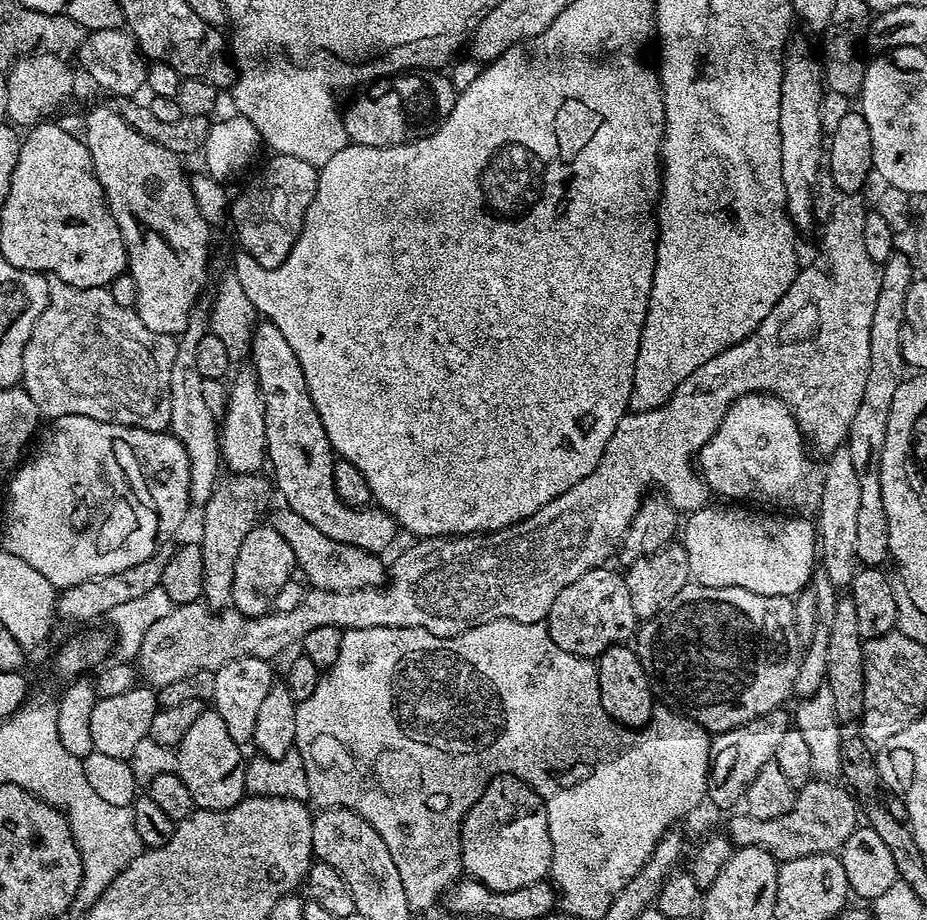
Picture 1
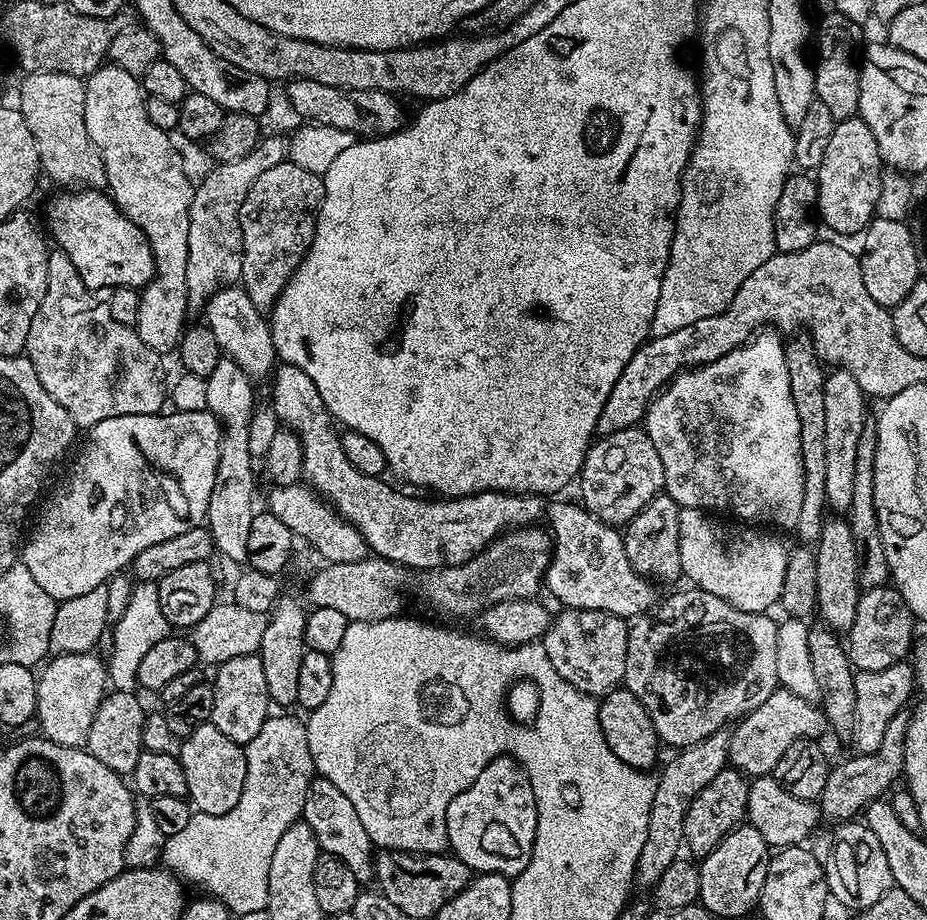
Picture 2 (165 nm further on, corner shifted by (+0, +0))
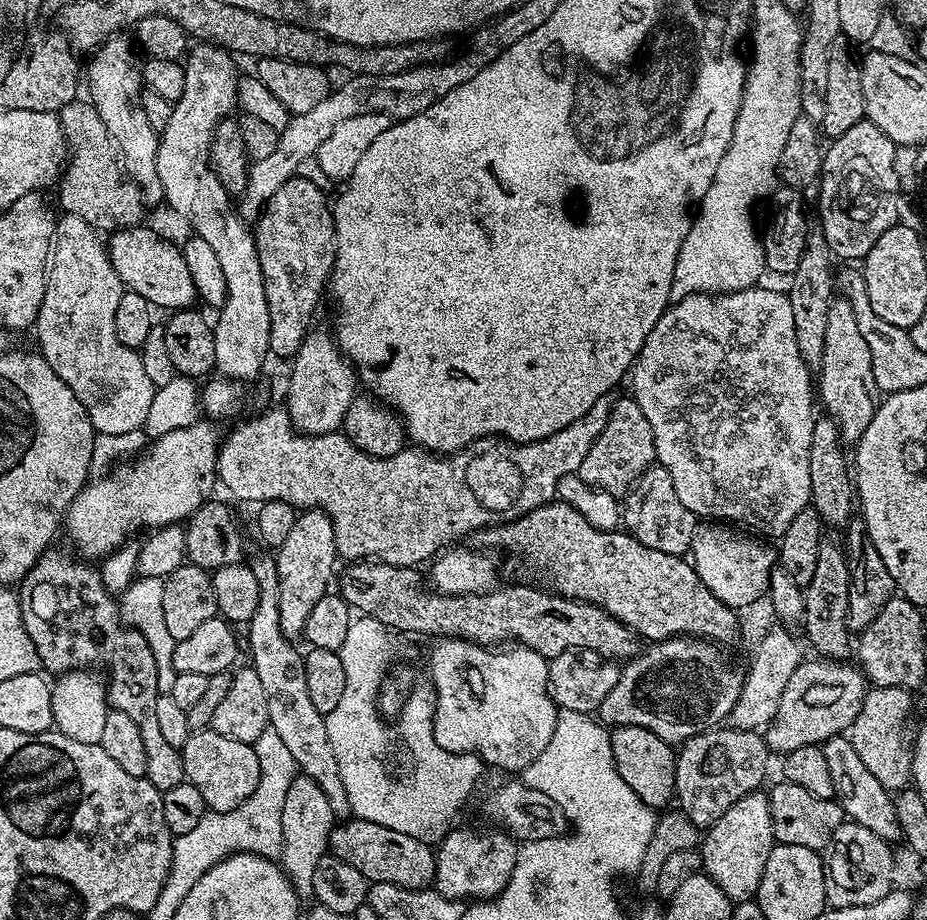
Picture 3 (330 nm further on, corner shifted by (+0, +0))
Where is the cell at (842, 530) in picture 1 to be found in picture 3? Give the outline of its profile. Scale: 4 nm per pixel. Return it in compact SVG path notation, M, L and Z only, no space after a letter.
M833 299L828 305L826 350L818 369L818 400L824 403L828 411L825 413L838 426L845 445L856 445L862 434L866 434L866 426L870 426L870 418L874 418L878 407L877 397L872 397L872 392L876 391L870 346L866 346L866 338L862 338L862 333L858 331L854 310L848 300Z

